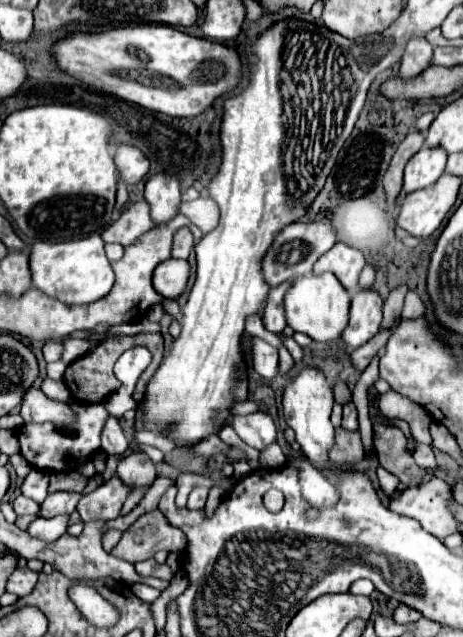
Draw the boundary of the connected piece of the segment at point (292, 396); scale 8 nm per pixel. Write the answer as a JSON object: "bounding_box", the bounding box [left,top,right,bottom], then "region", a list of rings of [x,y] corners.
{"bounding_box":[283,369,335,469],"region":[[[303,369],[297,377],[291,379],[283,393],[283,413],[287,425],[295,431],[295,441],[301,445],[301,453],[319,469],[333,469],[329,461],[329,451],[333,447],[335,427],[329,421],[333,407],[333,391],[325,383],[325,377],[317,369]]]}

